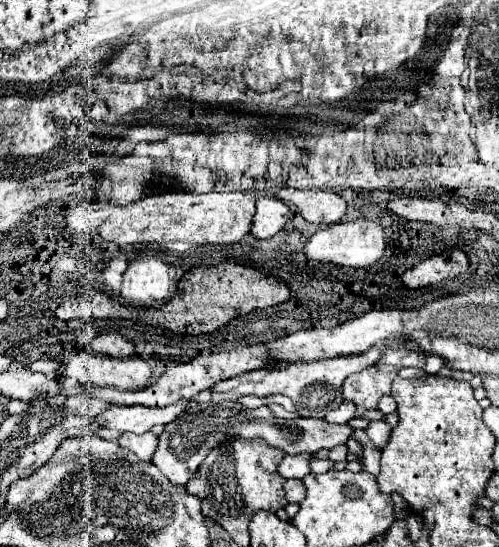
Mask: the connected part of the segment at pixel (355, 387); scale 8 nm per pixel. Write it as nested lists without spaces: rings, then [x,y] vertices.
[[[403,349],[385,351],[379,363],[351,375],[347,383],[343,383],[345,401],[353,401],[357,409],[375,409],[379,397],[389,395],[391,381],[401,367],[423,367],[423,357]]]

